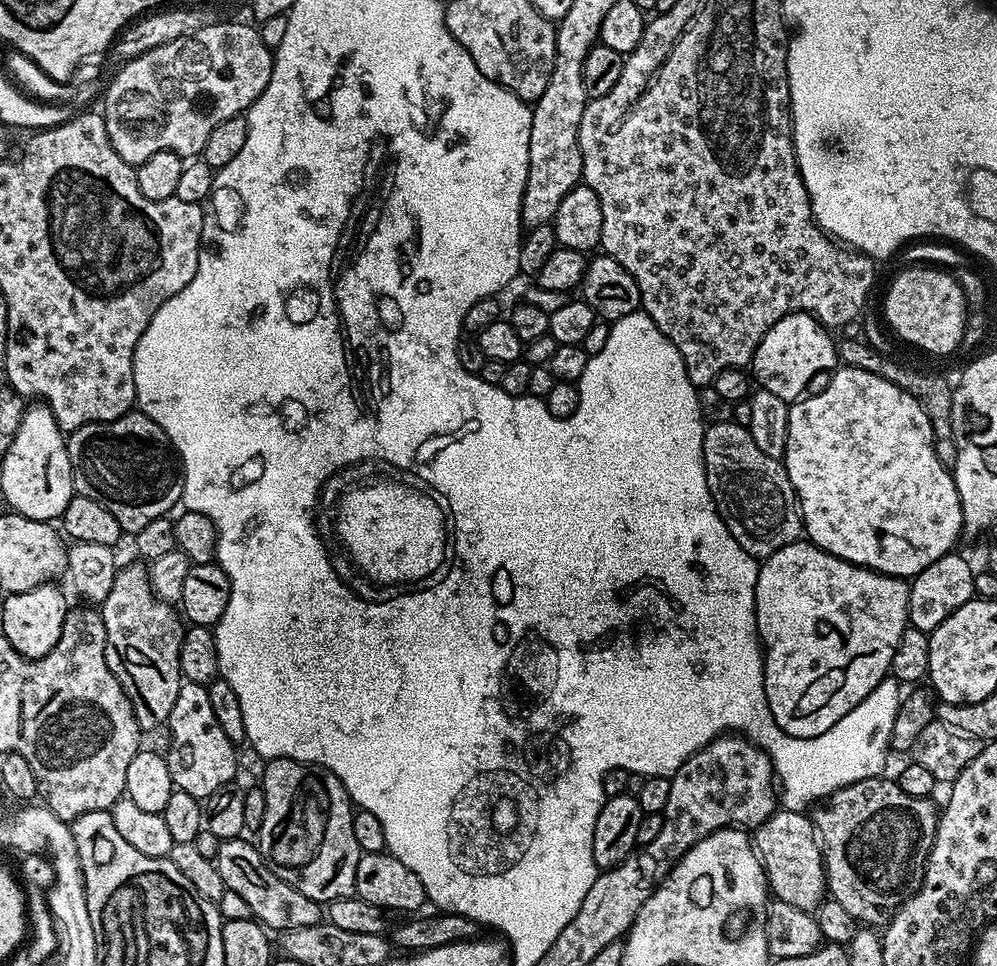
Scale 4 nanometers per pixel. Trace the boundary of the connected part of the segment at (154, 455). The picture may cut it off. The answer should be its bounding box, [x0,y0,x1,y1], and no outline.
[67,410,184,534]

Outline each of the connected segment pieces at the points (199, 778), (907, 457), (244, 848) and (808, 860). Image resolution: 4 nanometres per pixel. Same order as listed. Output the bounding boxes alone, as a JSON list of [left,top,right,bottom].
[[166,683,237,802],[782,366,964,578],[215,838,321,934],[754,812,826,912]]

